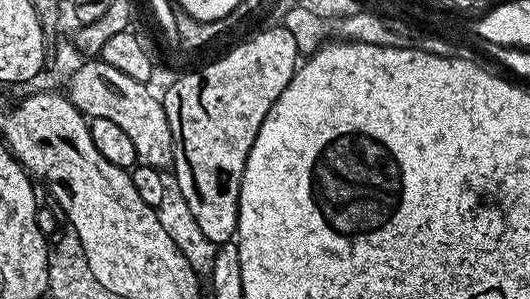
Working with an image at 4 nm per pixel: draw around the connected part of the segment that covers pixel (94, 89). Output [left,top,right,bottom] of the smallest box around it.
[68,59,174,169]

